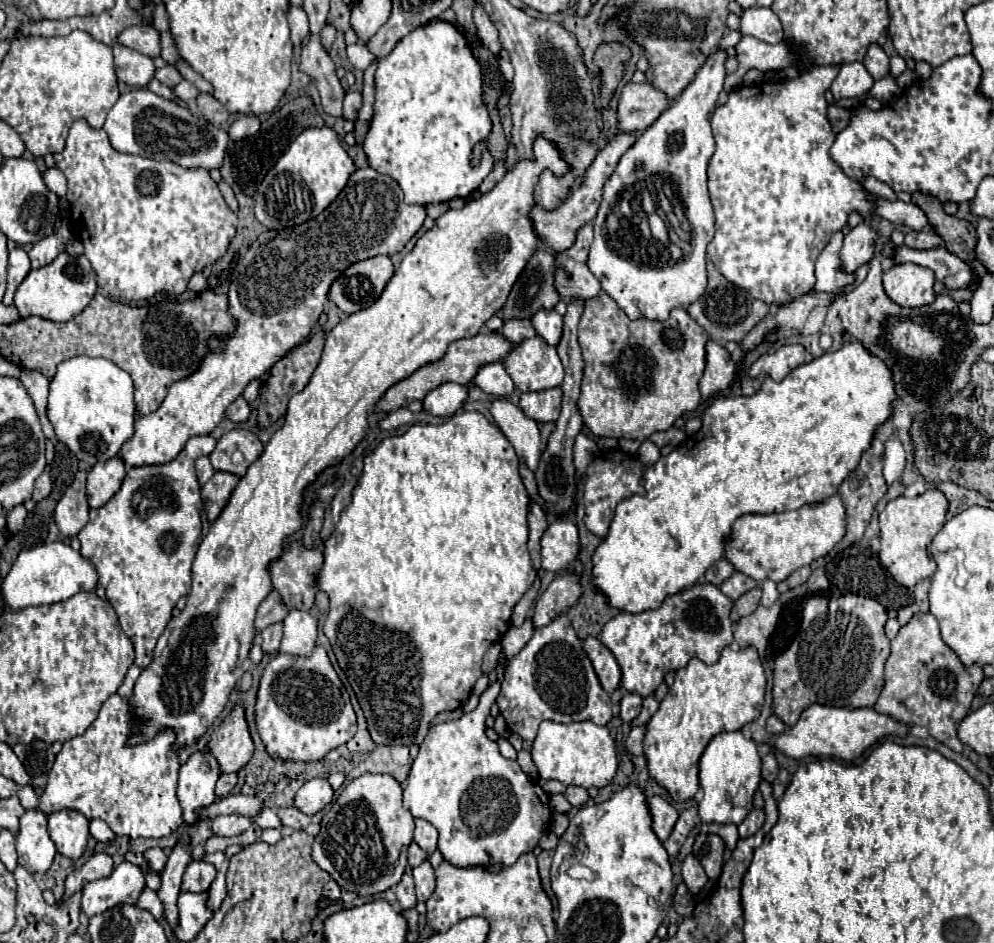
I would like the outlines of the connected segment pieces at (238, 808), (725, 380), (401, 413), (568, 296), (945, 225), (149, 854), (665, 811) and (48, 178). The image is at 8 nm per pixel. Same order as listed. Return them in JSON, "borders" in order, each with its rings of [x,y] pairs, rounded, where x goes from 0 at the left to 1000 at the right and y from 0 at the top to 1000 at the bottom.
{"borders":[[[[229,843],[225,847],[219,847],[215,849],[209,858],[205,858],[205,862],[201,862],[201,866],[219,866],[219,864],[231,864],[231,862],[237,862],[237,864],[245,864],[249,869],[256,869],[262,860],[266,858],[266,849],[258,843]]],[[[712,362],[712,366],[710,366],[710,393],[704,404],[706,423],[714,423],[716,419],[732,413],[732,408],[738,402],[738,393],[740,393],[740,387],[736,385],[732,372],[726,366]]],[[[400,434],[400,436],[392,438],[386,446],[382,446],[382,455],[398,457],[398,455],[402,455],[402,453],[416,451],[416,449],[445,450],[451,445],[452,442],[423,442],[423,440],[419,440],[419,438],[412,438],[410,434]]],[[[590,236],[588,241],[581,243],[579,256],[573,264],[565,268],[555,268],[557,270],[557,304],[561,313],[565,315],[565,319],[569,321],[592,319],[606,309],[604,298],[594,290],[590,281],[596,251],[598,251],[596,236]]],[[[920,205],[918,207],[918,215],[924,217],[932,230],[934,236],[938,239],[938,243],[948,251],[950,262],[964,270],[968,277],[976,279],[980,277],[980,262],[982,262],[982,241],[970,232],[952,228],[946,213],[942,213],[940,209],[928,207],[928,205]]],[[[153,898],[153,900],[145,902],[145,909],[149,913],[149,919],[153,924],[157,924],[157,926],[161,926],[165,922],[165,917],[167,917],[167,905],[161,898]]],[[[666,845],[652,847],[652,858],[656,864],[656,881],[664,892],[670,892],[682,869],[680,858],[674,852],[670,852]]],[[[50,177],[44,183],[44,194],[48,196],[50,203],[54,203],[58,209],[66,207],[66,188],[58,177]]]]}

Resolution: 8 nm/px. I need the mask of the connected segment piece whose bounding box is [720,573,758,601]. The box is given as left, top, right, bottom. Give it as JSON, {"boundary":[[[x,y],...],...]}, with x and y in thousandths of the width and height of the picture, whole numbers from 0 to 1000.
{"boundary":[[[738,608],[732,616],[728,616],[728,618],[724,620],[726,629],[728,629],[730,633],[734,633],[736,637],[742,635],[744,631],[748,631],[748,629],[755,627],[755,625],[761,625],[761,622],[763,622],[763,618],[761,618],[759,614],[755,614],[755,612],[751,612],[751,610],[746,610],[746,608]]]}

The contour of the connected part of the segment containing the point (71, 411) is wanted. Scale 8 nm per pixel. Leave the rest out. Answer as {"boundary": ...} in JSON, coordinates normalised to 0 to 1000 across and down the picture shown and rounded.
{"boundary":[[[72,379],[58,387],[54,402],[50,404],[48,421],[48,444],[54,451],[56,463],[82,489],[97,493],[99,489],[109,489],[119,483],[121,474],[135,461],[135,406],[133,400],[121,391],[117,385],[103,379]]]}

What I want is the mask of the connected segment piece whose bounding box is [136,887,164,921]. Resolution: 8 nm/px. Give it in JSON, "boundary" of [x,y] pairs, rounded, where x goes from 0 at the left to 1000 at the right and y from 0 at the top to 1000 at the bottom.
{"boundary":[[[145,943],[145,947],[141,949],[141,953],[139,953],[139,958],[137,958],[141,964],[147,964],[147,966],[151,966],[153,970],[155,970],[155,975],[157,977],[161,977],[163,975],[163,970],[165,970],[165,960],[163,960],[163,955],[159,953],[159,949],[153,945],[153,943]]]}

